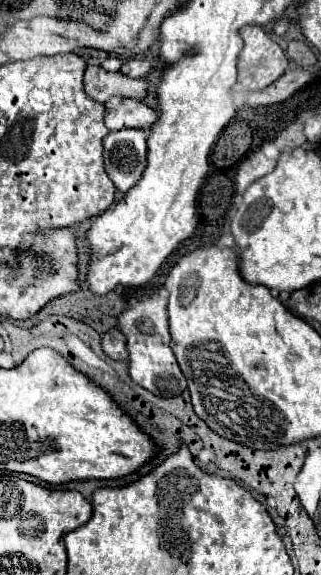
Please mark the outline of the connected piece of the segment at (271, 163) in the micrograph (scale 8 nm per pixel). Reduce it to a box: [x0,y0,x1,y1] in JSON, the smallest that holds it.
[237,151,277,193]

